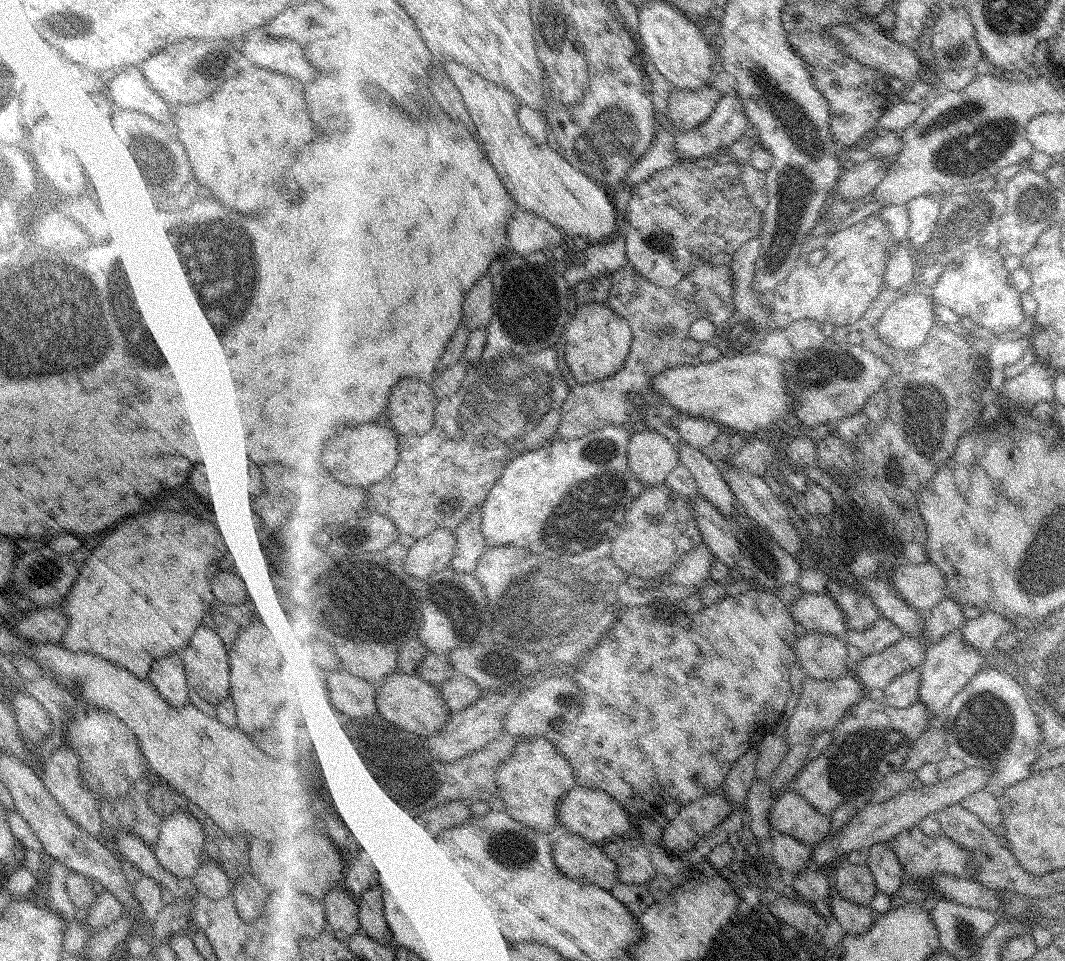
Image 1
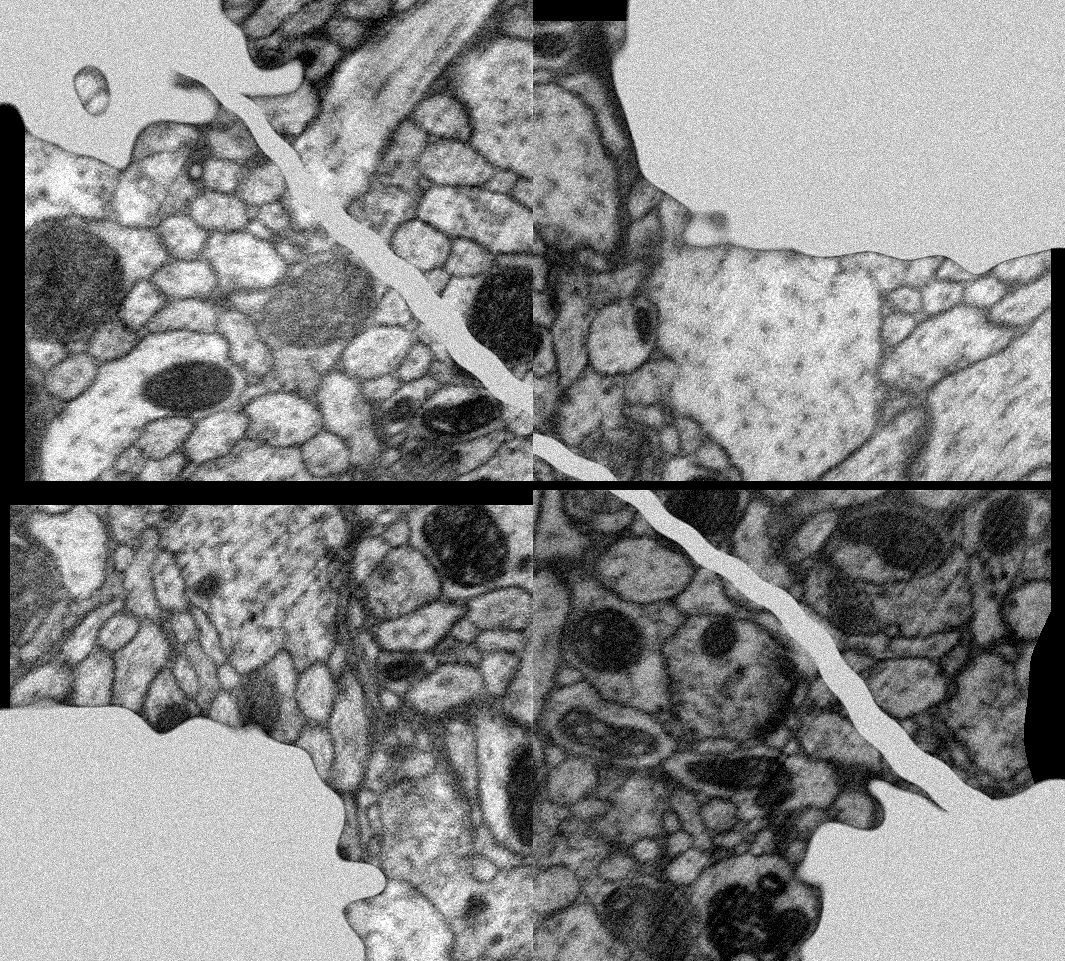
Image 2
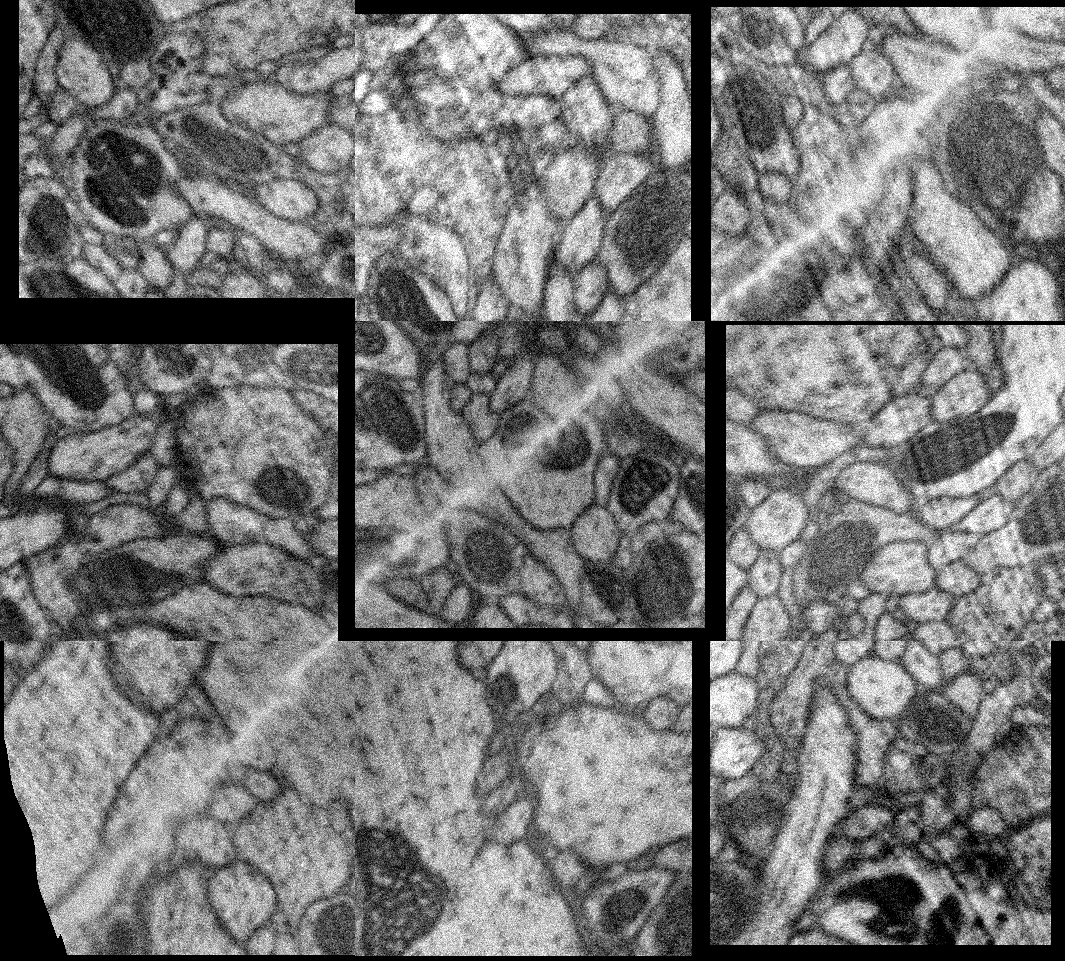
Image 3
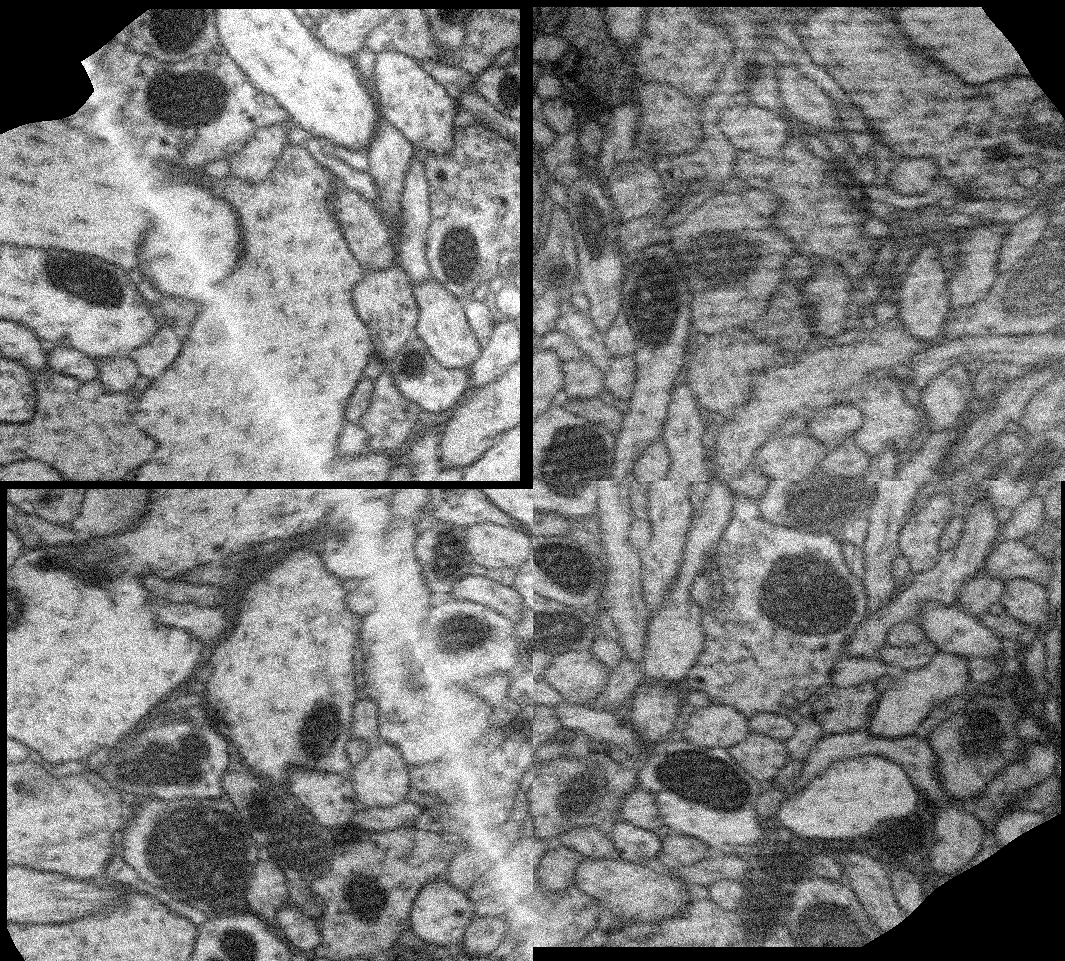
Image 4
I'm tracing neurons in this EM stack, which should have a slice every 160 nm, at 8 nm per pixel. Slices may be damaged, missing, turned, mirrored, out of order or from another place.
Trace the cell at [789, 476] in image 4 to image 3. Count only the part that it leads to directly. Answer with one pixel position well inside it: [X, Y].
[581, 241]

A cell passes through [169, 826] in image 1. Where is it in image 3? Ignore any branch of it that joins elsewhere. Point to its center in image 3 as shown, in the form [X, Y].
[883, 687]

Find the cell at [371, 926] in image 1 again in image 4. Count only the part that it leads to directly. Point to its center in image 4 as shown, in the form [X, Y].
[640, 807]

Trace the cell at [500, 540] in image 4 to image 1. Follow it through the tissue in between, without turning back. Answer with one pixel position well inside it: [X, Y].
[431, 554]

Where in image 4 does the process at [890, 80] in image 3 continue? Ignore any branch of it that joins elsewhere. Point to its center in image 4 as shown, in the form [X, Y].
[1028, 602]

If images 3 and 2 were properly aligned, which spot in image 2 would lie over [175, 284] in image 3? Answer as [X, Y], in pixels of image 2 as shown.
[770, 820]

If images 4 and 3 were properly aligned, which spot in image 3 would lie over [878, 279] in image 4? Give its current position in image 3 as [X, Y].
[467, 118]

